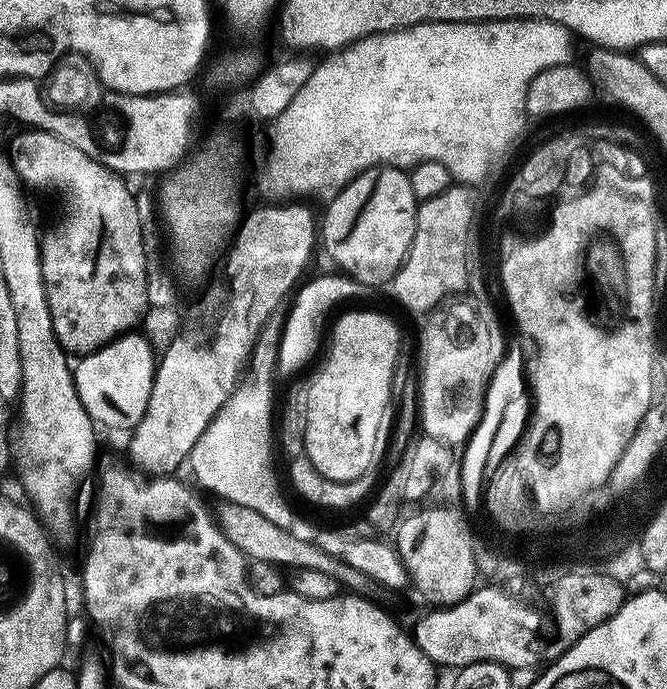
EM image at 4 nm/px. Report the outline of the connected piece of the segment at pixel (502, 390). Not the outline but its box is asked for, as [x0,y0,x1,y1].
[459,340,526,512]

